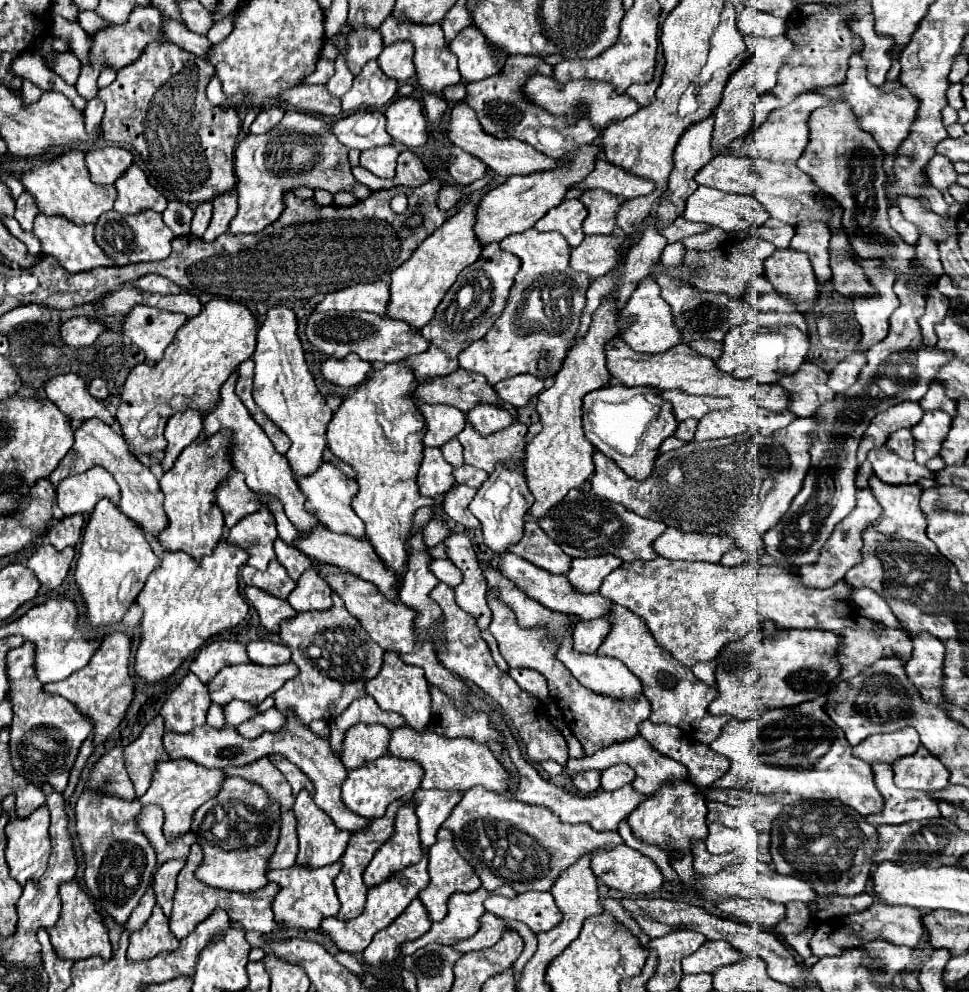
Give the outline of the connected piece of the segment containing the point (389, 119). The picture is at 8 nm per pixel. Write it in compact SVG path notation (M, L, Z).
M412 96L396 98L388 110L386 116L386 130L388 134L400 142L400 144L412 144L406 148L418 148L416 144L426 144L428 140L428 122L424 116L424 106L420 100Z

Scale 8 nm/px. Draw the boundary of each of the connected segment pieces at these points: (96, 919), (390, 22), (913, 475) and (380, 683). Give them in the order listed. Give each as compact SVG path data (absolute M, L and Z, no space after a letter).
M70 880L60 886L60 900L62 900L60 918L52 928L48 928L54 950L60 952L62 958L70 958L70 960L84 960L84 958L92 958L92 956L110 958L112 946L108 940L108 930L104 926L104 918L94 908L94 904L90 902L90 896L78 884L78 880Z
M390 14L382 26L382 40L384 44L394 44L398 40L406 40L414 44L414 64L416 64L416 74L418 74L418 84L422 90L432 92L432 94L442 94L442 90L450 84L458 84L460 72L456 66L456 56L448 50L446 42L444 42L444 32L440 30L440 24L414 24L410 20L398 20L394 14Z
M876 448L868 454L868 462L872 464L876 476L892 486L900 484L918 484L922 478L936 478L934 472L930 472L926 466L920 466L914 460L902 460L896 458L888 448Z
M386 652L384 654L384 664L382 670L378 672L376 678L366 682L366 692L378 702L378 706L382 710L388 712L398 712L406 718L408 726L422 732L426 730L428 722L430 722L430 708L432 708L432 700L430 700L430 688L428 682L424 678L424 670L404 664L400 660L398 652Z

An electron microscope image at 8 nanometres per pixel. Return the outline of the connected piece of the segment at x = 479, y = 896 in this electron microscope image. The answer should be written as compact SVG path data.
M480 888L472 894L464 894L464 892L456 892L448 898L448 914L444 916L444 920L436 922L424 936L420 936L418 940L410 940L404 942L400 946L400 956L410 956L414 954L418 948L430 944L430 942L438 942L438 944L446 944L452 946L454 940L464 940L470 938L472 934L476 934L478 926L480 926L480 916L484 914L484 900L490 896L492 892Z

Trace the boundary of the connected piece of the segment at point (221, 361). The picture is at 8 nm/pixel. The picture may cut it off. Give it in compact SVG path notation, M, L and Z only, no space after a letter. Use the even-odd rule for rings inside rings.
M224 298L206 302L200 314L188 318L176 332L174 342L166 348L166 354L158 364L138 364L132 368L122 388L122 404L118 406L118 424L126 442L146 456L150 452L164 452L166 422L176 412L196 406L192 398L198 398L198 412L202 416L212 412L220 402L222 384L244 360L252 358L256 334L258 320L244 304Z

